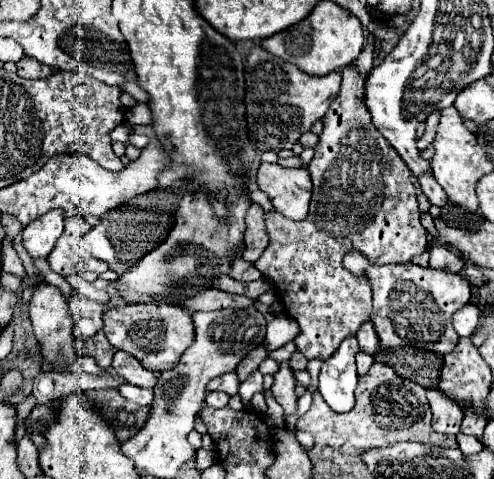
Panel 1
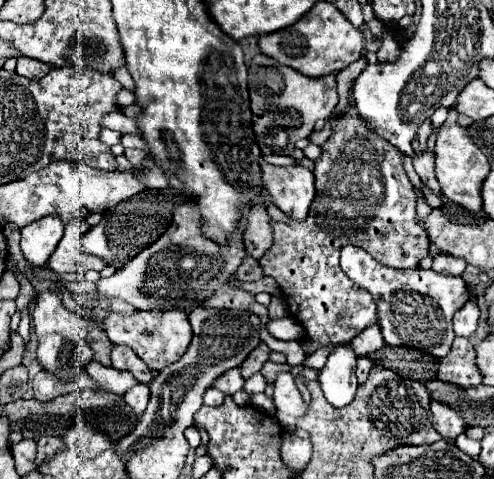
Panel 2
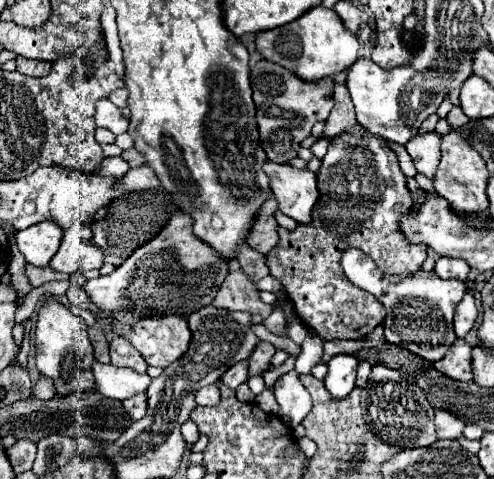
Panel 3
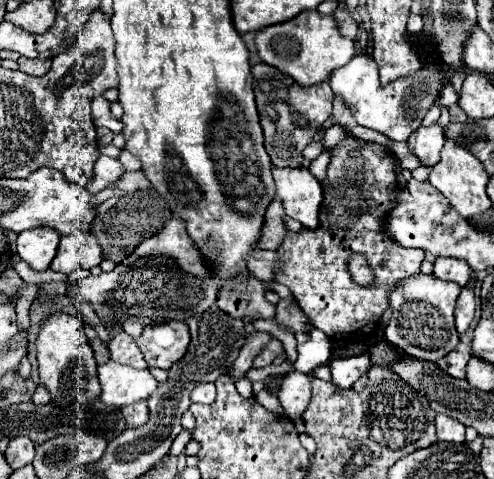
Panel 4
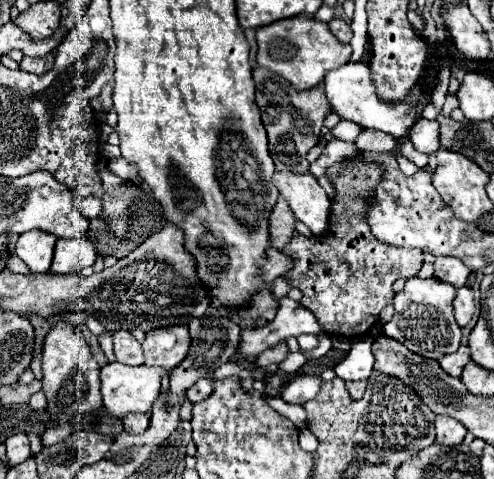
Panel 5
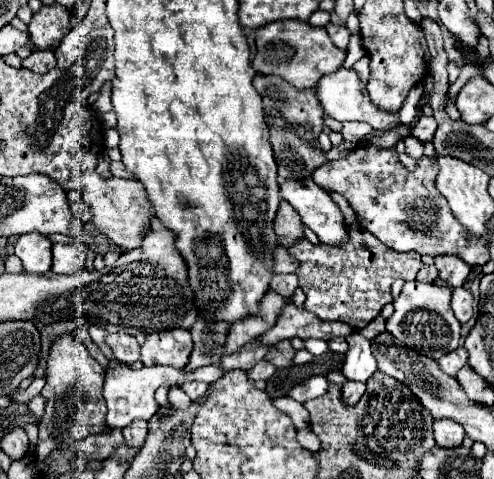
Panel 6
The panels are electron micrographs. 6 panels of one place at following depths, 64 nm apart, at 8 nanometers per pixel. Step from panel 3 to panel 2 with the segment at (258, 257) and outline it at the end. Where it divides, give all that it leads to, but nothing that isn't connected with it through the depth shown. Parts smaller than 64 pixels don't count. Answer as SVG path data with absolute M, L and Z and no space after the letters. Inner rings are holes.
M250 254L244 256L244 260L242 260L242 264L238 266L238 272L236 272L236 274L238 274L238 280L242 280L242 282L260 280L260 278L264 276L260 262L258 262L256 258L252 258Z

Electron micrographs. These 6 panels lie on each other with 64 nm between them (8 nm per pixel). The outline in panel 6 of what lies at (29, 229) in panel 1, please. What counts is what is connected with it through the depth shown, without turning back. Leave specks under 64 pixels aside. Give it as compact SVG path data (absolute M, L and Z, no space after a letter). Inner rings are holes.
M32 232L18 238L14 246L14 254L22 260L26 274L44 274L50 270L50 262L52 262L50 248L52 242L46 236Z

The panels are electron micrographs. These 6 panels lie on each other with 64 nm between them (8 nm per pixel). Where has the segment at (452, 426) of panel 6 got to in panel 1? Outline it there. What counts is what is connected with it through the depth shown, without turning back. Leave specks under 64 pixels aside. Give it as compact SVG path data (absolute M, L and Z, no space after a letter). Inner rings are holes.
M436 388L428 390L428 402L430 402L432 414L434 414L432 416L432 428L440 434L456 436L460 432L460 422L464 418L460 406Z

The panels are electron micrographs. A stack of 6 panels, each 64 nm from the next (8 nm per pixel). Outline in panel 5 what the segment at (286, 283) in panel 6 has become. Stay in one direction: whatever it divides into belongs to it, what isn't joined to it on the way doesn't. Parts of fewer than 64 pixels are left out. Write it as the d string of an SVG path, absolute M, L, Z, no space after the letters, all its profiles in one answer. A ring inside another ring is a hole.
M280 276L280 278L276 278L276 280L272 282L272 294L274 294L278 300L284 298L290 288L292 288L292 284L290 284L284 276Z

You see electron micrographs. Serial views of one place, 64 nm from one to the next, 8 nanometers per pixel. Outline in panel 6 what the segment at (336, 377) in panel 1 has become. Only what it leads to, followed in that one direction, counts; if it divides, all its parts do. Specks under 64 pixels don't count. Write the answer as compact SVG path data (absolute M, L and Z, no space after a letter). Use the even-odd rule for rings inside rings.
M352 334L346 340L350 344L350 350L346 352L342 374L354 382L366 382L378 370L376 360L370 352L370 340L358 334Z

